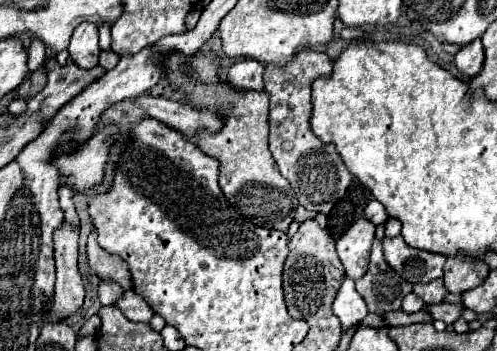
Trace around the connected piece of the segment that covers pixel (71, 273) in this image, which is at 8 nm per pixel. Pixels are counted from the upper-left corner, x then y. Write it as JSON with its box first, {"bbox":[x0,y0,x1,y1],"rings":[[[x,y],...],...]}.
{"bbox":[52,220,84,318],"rings":[[[66,220],[62,226],[54,230],[54,258],[56,258],[56,290],[54,290],[54,300],[52,300],[52,318],[68,318],[72,312],[76,312],[82,306],[84,300],[84,282],[78,272],[78,226],[68,224]]]}

